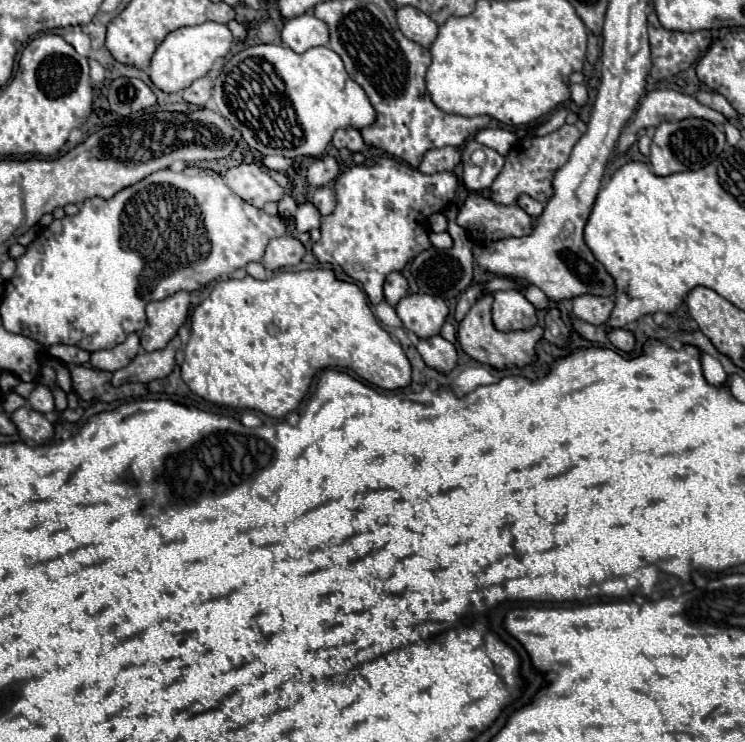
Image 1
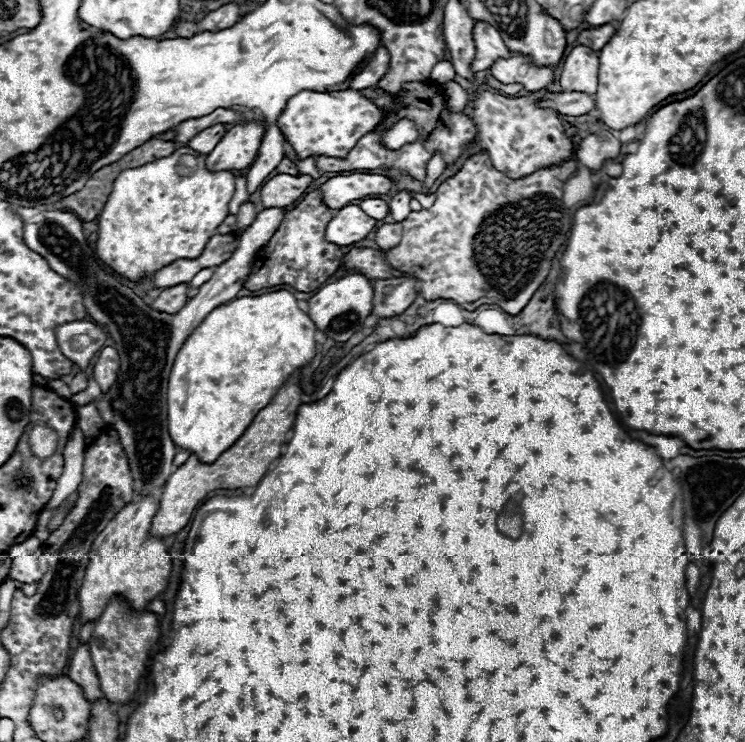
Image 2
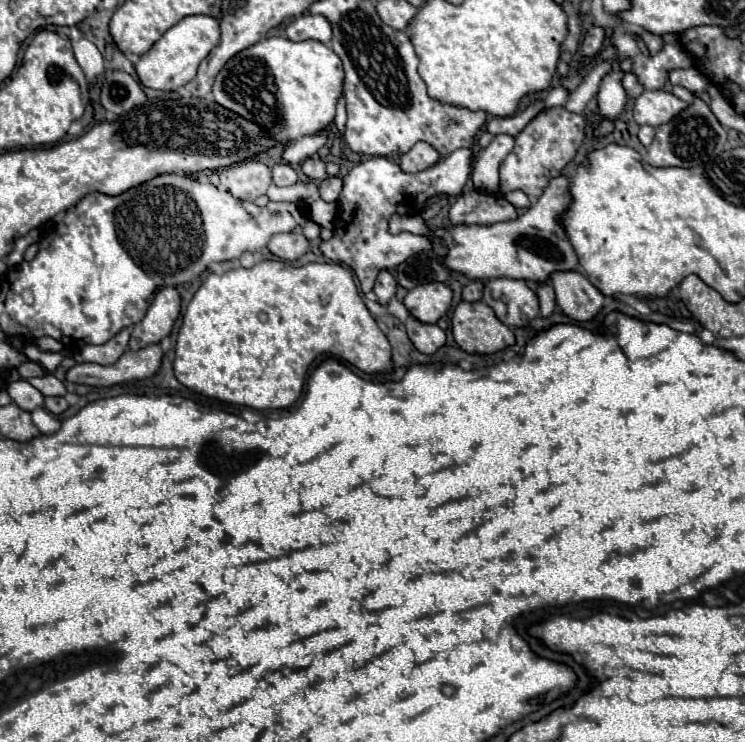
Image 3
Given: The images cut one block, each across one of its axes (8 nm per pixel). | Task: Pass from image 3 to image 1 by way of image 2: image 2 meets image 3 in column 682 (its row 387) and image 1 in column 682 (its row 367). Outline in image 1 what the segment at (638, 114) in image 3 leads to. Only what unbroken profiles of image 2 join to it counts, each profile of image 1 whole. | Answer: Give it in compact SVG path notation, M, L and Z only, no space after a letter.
M652 90L646 94L638 108L638 116L634 120L636 128L656 128L662 122L674 122L684 118L704 118L712 124L726 124L724 114L700 104L696 98L688 94L680 94L674 90Z

